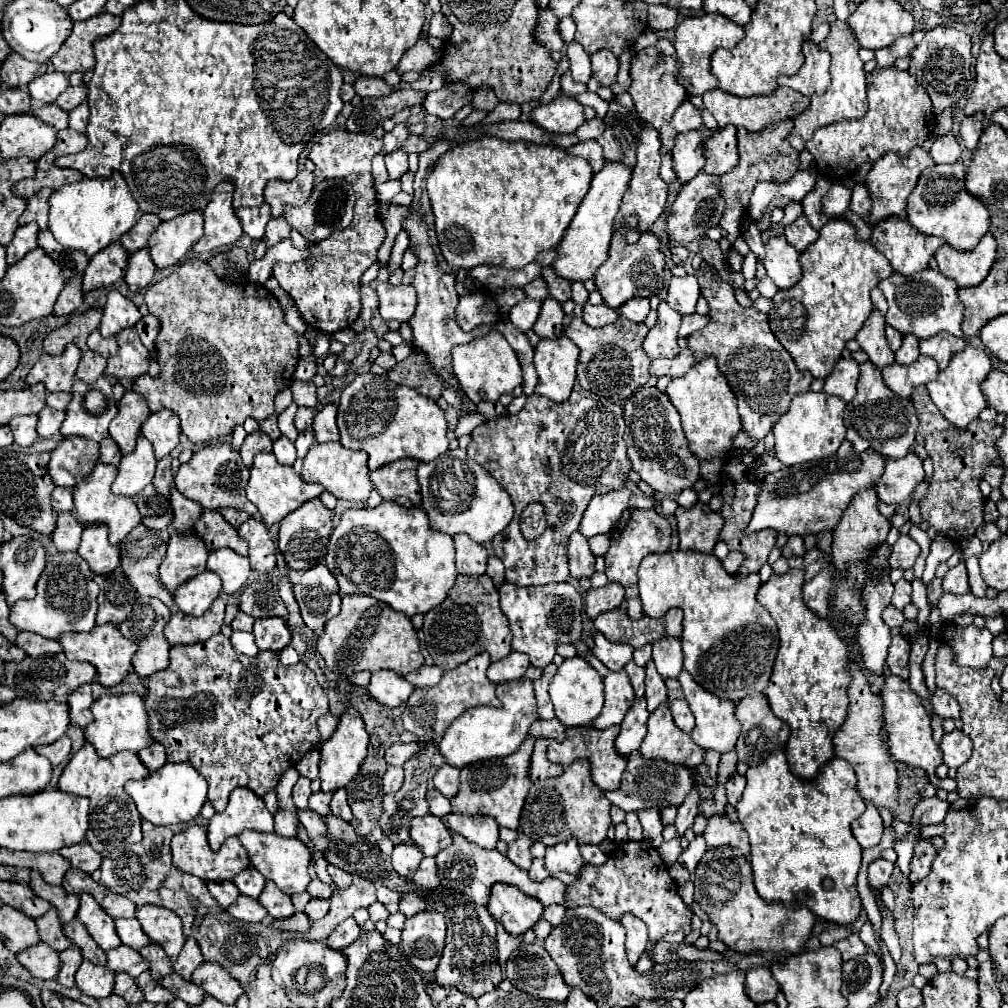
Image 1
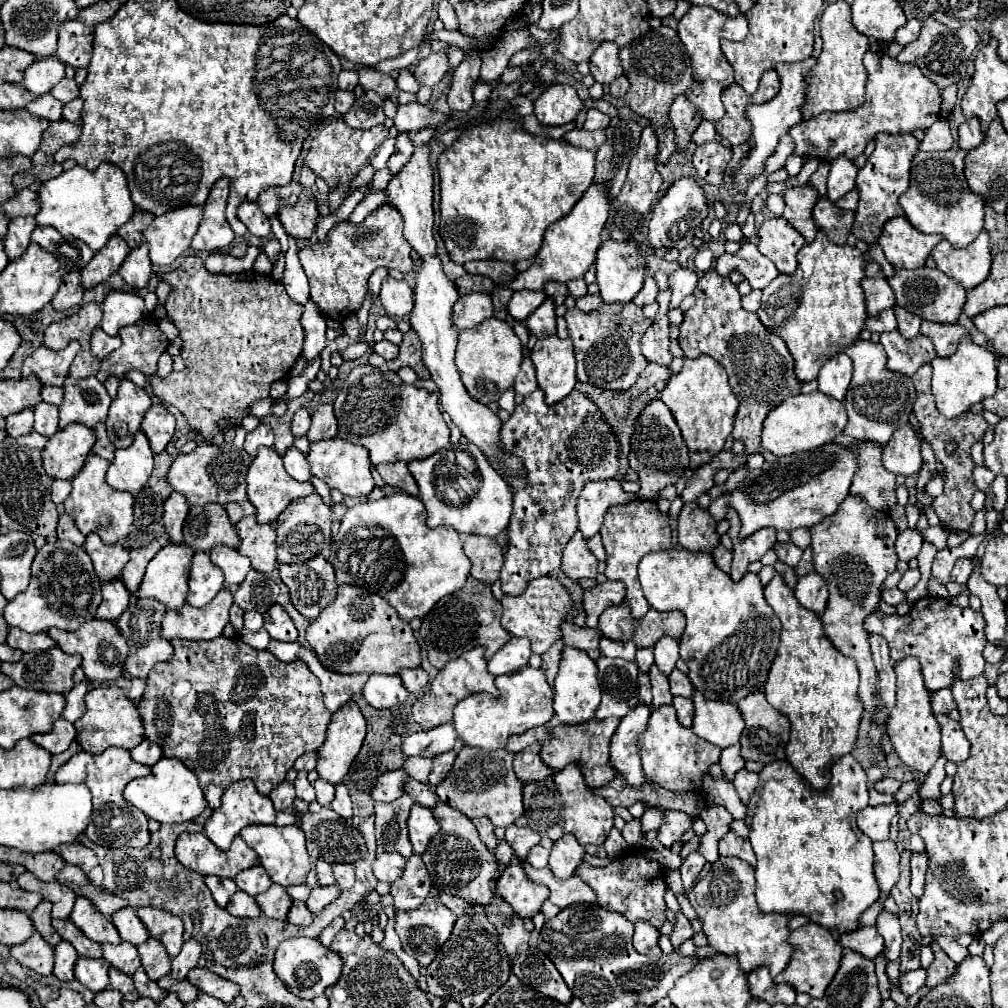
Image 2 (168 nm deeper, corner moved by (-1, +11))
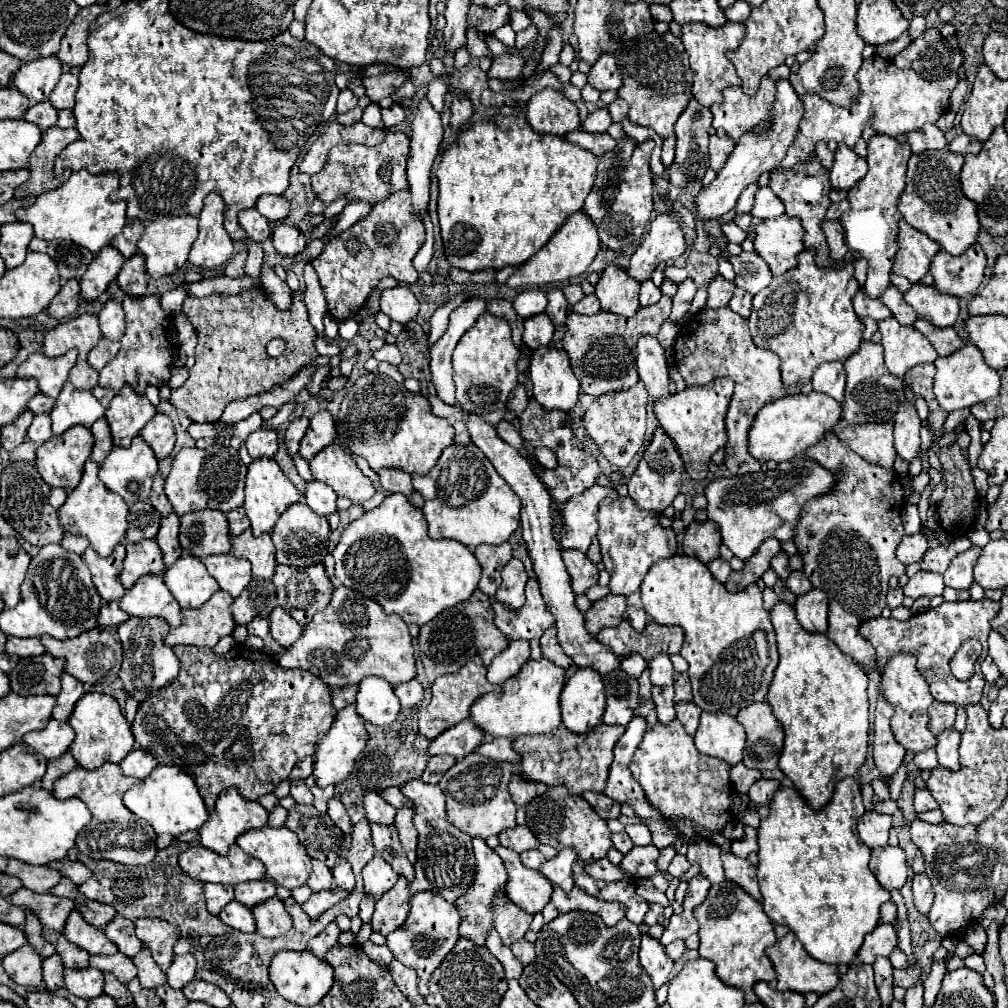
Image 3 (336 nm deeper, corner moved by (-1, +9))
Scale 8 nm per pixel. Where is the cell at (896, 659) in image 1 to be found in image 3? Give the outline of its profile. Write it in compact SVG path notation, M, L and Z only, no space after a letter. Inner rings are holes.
M980 599L980 601L960 601L960 603L942 603L936 609L928 609L920 615L912 615L908 621L898 621L894 617L884 619L868 619L860 625L860 635L868 639L874 647L876 663L878 667L886 665L892 655L896 653L912 653L916 657L916 667L924 675L924 679L930 685L930 693L934 695L936 701L942 703L954 703L962 709L968 705L976 705L982 699L982 689L984 689L984 675L972 675L968 681L950 681L950 659L954 657L956 649L962 645L962 641L974 637L982 643L982 653L980 661L986 659L988 655L988 633L990 633L990 623L994 615L1000 611L1000 605L992 599Z

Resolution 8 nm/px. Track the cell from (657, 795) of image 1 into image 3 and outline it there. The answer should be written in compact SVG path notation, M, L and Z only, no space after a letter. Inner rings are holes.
M582 793L582 797L592 805L592 809L602 817L602 819L618 819L620 817L620 803L606 799L604 793Z

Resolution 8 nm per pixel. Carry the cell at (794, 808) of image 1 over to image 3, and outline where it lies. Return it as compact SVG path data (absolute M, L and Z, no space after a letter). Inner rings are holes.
M846 777L842 779L838 785L836 785L836 791L830 799L830 803L826 807L822 807L820 811L814 811L812 807L808 807L808 803L802 799L800 793L796 793L796 789L792 787L782 787L776 795L774 795L774 801L770 803L770 815L768 819L764 819L758 827L758 845L760 845L760 851L758 851L758 885L760 885L760 891L764 895L764 913L772 919L772 923L776 925L784 925L788 927L790 931L794 931L798 935L798 939L802 941L804 949L816 959L816 961L822 961L822 963L832 963L832 965L850 965L864 941L864 935L868 935L872 929L876 929L878 921L880 921L880 905L886 903L890 899L890 893L886 889L880 887L880 883L876 881L874 873L868 869L868 861L870 861L870 849L860 841L858 833L856 833L856 823L858 819L864 815L864 805L862 805L862 795L860 795L860 787L856 783L854 777Z

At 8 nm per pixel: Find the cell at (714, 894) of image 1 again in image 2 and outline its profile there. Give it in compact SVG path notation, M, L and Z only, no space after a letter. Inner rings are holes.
M718 857L704 879L698 879L692 891L688 891L688 901L696 909L708 943L726 955L736 955L740 967L750 973L756 967L766 965L770 975L776 977L792 959L792 947L788 943L788 921L790 915L762 913L754 897L754 867L736 857Z

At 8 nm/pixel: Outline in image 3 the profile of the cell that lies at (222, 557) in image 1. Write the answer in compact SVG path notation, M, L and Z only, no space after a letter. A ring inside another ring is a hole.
M210 555L204 559L204 565L208 573L218 581L220 589L230 593L234 599L244 591L244 587L250 583L250 565L244 559L228 555Z

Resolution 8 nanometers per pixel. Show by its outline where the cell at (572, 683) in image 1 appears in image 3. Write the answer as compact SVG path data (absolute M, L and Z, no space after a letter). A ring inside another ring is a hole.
M576 669L562 689L562 723L574 733L588 733L602 723L606 709L604 683L594 669Z

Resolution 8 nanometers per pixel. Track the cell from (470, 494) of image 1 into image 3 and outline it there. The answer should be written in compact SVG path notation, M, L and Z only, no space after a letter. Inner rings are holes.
M452 443L442 451L436 467L428 475L412 475L414 489L424 497L424 515L428 521L428 535L432 539L454 539L462 545L474 549L482 543L502 545L510 539L510 535L518 529L520 523L520 499L512 493L508 483L496 473L492 463L484 457L484 453L474 445Z

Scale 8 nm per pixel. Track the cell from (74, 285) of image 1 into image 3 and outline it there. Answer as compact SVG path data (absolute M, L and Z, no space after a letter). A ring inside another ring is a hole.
M76 279L66 281L60 289L60 293L52 299L52 305L48 305L46 313L54 319L66 319L76 313L80 303L80 285Z

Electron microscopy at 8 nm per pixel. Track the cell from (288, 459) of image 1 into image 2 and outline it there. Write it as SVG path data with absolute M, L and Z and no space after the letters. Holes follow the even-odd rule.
M292 445L292 447L286 451L286 455L284 455L284 467L286 467L286 471L288 471L294 479L298 479L298 481L308 481L308 479L312 477L304 453L300 453L294 445Z

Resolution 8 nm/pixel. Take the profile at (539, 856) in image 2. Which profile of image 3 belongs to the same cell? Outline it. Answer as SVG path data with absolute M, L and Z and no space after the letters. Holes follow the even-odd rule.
M538 849L520 853L520 859L522 859L522 863L524 863L528 869L540 869L540 865L546 861L546 857L544 857Z

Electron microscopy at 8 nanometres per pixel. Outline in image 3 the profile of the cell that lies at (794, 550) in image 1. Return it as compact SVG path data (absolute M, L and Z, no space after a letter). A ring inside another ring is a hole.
M784 551L778 553L778 555L772 559L772 569L774 569L774 573L778 575L780 581L786 581L786 579L788 579L788 575L792 573L792 569L790 569L790 565L788 565L788 555L786 555Z

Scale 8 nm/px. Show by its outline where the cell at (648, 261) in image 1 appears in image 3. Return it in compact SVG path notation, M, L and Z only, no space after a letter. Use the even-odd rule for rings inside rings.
M608 265L596 285L596 297L602 303L602 311L632 317L638 309L640 283L632 281L628 273L616 265Z

